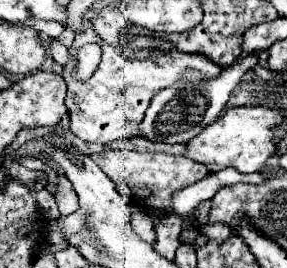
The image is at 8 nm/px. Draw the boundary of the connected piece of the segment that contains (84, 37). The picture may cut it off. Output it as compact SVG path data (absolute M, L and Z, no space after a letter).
M88 22L84 24L84 31L79 33L75 31L75 39L73 45L69 47L69 55L75 57L77 49L85 43L97 43L101 47L101 63L97 67L97 71L93 73L93 77L85 83L77 81L73 77L73 65L63 65L63 79L67 83L67 97L65 97L65 107L71 119L69 129L83 141L87 143L95 143L95 145L105 145L117 139L129 139L137 135L137 127L149 107L149 99L153 95L153 91L159 91L161 87L169 87L169 83L175 83L177 79L181 79L181 75L185 71L201 71L205 77L213 77L217 73L221 73L221 67L217 63L213 63L209 57L205 55L197 55L197 53L179 53L177 55L167 55L167 57L153 57L147 61L139 61L139 59L127 59L123 57L113 45L105 43Z

